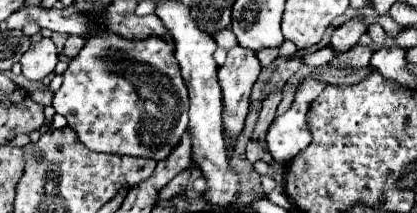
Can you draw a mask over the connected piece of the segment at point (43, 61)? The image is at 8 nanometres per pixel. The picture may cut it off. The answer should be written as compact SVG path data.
M44 37L38 43L32 43L28 47L28 51L20 57L20 63L22 63L22 75L26 79L40 81L48 73L52 73L56 63L58 63L56 45L52 43L52 39Z

